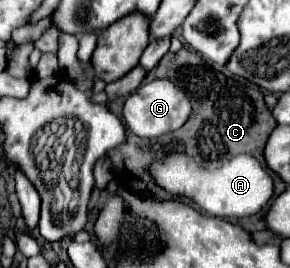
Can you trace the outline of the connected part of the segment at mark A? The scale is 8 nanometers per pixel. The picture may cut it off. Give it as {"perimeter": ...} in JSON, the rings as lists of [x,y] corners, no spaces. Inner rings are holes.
{"perimeter":[[[174,153],[164,157],[160,163],[154,163],[152,175],[162,189],[174,195],[186,195],[192,201],[196,201],[206,213],[226,219],[254,215],[262,211],[262,207],[274,195],[274,181],[270,173],[252,155],[238,155],[220,169],[202,169],[190,157]]]}

